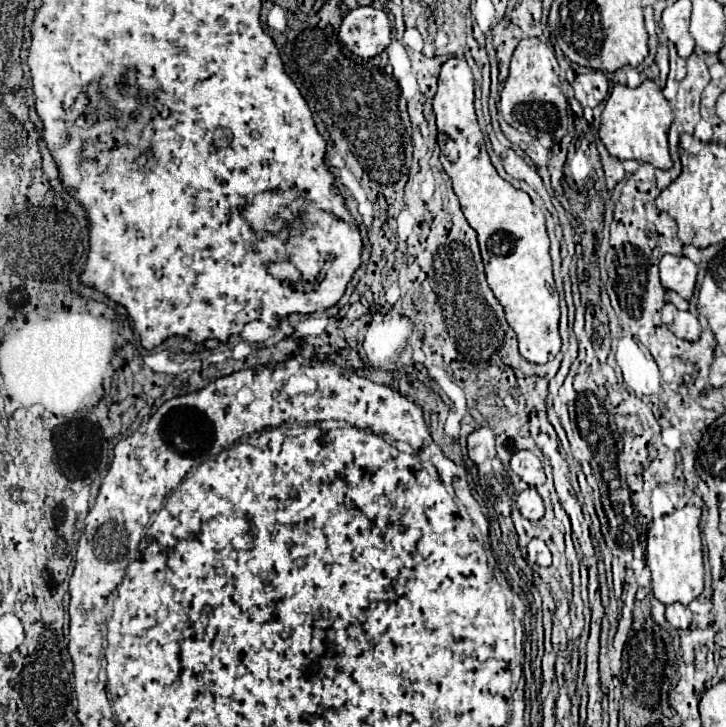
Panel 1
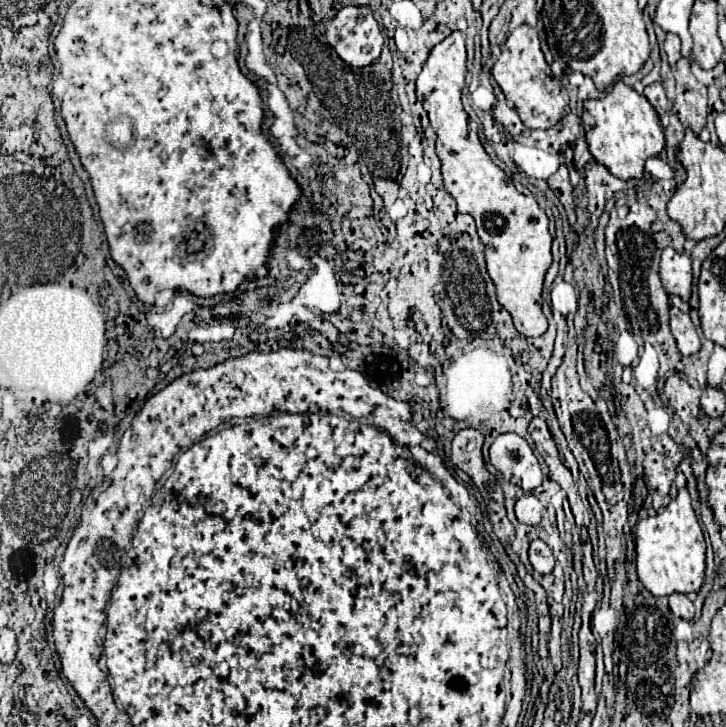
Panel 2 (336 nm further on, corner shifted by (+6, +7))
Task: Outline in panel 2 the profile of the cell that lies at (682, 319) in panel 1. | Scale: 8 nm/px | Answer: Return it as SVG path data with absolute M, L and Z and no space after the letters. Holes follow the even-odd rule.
M670 307L670 327L682 355L692 355L700 351L700 337L690 321L690 315L682 313L676 307Z

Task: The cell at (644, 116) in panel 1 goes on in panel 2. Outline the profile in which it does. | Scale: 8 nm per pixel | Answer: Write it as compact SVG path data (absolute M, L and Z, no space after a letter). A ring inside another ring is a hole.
M616 81L606 97L584 101L582 123L590 153L618 179L642 177L644 161L664 151L666 137L658 113L642 93L634 91L622 81Z

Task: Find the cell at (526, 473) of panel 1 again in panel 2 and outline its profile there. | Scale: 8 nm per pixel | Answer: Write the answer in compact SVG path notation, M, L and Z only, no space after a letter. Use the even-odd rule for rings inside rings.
M516 433L496 437L490 447L490 463L502 473L504 479L522 487L524 491L532 491L544 479L532 447Z

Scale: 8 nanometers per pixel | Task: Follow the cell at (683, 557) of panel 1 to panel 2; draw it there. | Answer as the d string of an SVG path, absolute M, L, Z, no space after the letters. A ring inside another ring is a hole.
M680 489L678 497L664 507L662 513L646 517L636 525L636 567L642 585L656 597L670 595L670 609L676 617L690 621L694 605L686 593L694 593L704 583L706 545L704 535L690 505L688 489ZM684 593L684 595L682 595Z

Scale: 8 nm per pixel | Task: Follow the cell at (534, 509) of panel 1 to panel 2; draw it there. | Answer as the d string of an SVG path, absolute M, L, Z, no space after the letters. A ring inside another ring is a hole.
M526 493L516 501L516 517L524 525L536 525L540 523L544 513L544 505L538 501L538 497Z

